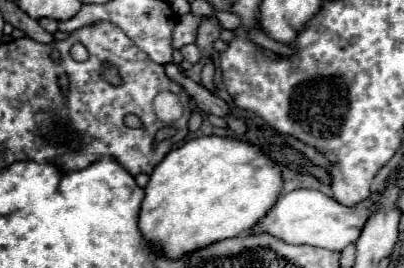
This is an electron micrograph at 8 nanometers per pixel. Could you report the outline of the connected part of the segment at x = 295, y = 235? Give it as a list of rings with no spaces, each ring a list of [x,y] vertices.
[[[297,189],[291,193],[285,193],[277,199],[273,209],[253,227],[255,233],[271,233],[285,243],[291,245],[315,245],[331,251],[341,251],[349,243],[355,243],[361,235],[361,229],[365,227],[371,213],[377,211],[381,201],[381,193],[371,193],[363,203],[357,203],[353,207],[343,207],[339,201],[323,195],[315,189]]]

